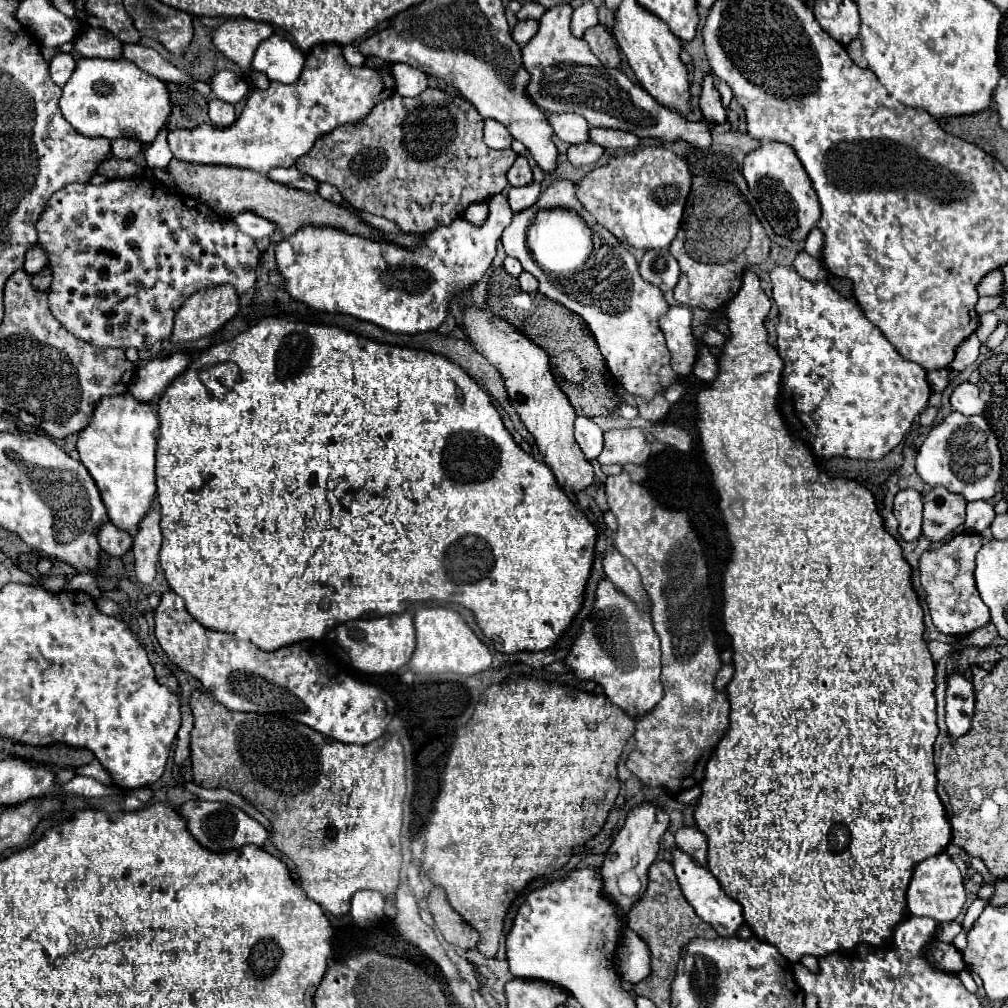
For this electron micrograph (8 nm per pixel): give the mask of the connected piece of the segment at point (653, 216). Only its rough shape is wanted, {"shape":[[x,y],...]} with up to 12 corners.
{"shape":[[636,148],[588,172],[576,198],[620,242],[668,248],[688,164]]}

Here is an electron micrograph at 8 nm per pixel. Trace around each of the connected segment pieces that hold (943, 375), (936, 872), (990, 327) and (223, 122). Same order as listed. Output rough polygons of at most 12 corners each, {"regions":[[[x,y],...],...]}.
{"regions":[[[948,368],[928,372],[928,384],[934,392],[948,386]],[[946,852],[914,868],[908,910],[950,922],[966,902]],[[992,312],[980,316],[976,336],[986,344],[998,326],[998,316]],[[212,98],[208,114],[212,124],[226,128],[236,120],[234,106]]]}

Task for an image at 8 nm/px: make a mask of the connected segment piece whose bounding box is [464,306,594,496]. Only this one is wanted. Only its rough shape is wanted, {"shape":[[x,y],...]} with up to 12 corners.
{"shape":[[468,308],[474,348],[568,496],[594,480],[576,412],[548,354],[488,310]]}

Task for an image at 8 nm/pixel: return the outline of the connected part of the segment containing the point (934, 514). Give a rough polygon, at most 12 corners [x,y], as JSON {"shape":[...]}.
{"shape":[[942,486],[924,494],[922,536],[940,542],[966,518],[966,500]]}

